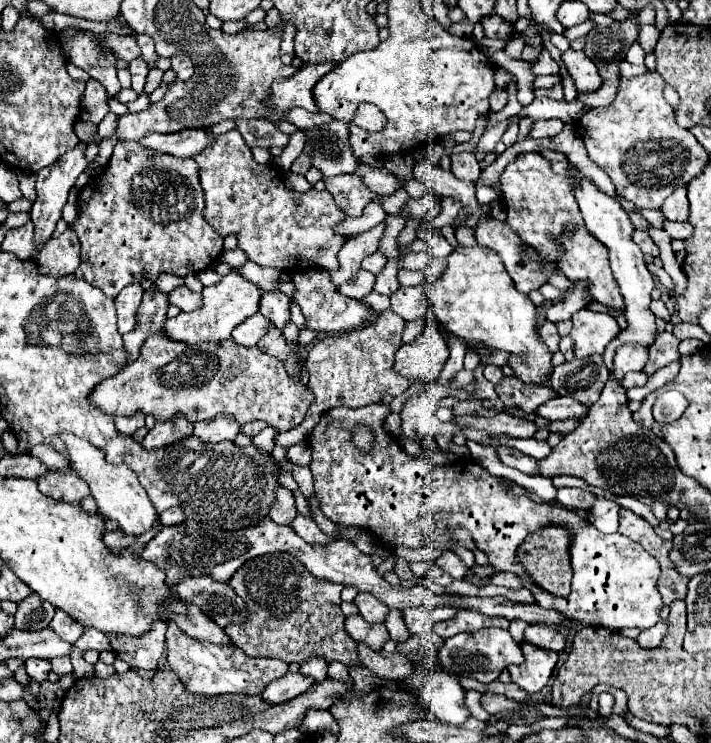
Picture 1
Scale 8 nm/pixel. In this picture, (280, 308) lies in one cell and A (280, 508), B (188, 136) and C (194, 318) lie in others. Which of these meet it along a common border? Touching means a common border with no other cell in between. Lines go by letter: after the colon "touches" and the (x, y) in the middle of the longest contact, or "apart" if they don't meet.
A: apart
B: apart
C: touches (260, 301)

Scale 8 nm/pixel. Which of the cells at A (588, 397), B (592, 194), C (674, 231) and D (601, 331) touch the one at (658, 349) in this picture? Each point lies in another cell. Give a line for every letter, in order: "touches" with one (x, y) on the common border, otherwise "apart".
A: apart
B: touches (654, 341)
C: apart
D: apart

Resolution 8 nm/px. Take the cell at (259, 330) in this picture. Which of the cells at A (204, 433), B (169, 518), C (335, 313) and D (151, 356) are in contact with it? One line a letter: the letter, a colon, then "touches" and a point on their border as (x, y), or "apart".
A: apart
B: apart
C: apart
D: touches (242, 344)

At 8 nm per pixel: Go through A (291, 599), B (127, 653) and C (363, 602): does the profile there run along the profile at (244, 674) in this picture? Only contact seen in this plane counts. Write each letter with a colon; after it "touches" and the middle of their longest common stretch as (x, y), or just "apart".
A: touches (257, 657)
B: touches (165, 639)
C: apart

